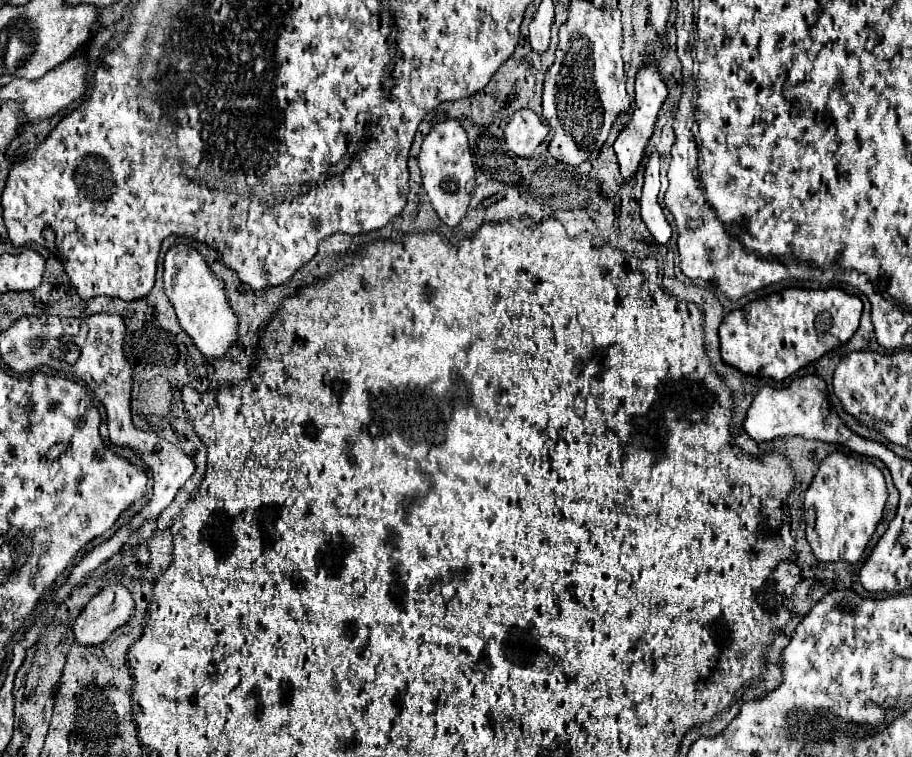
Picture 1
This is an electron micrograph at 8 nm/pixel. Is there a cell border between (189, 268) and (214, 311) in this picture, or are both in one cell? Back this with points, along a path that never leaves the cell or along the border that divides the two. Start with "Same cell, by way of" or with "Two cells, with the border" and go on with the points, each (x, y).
Same cell, by way of (199, 292)

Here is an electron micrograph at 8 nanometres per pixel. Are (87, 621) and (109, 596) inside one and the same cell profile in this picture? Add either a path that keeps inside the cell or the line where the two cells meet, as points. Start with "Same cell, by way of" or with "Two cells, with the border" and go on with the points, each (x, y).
Same cell, by way of (99, 611)

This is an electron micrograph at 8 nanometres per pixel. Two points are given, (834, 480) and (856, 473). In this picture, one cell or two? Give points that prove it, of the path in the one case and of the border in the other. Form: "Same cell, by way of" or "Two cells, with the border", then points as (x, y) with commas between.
Same cell, by way of (837, 485)

